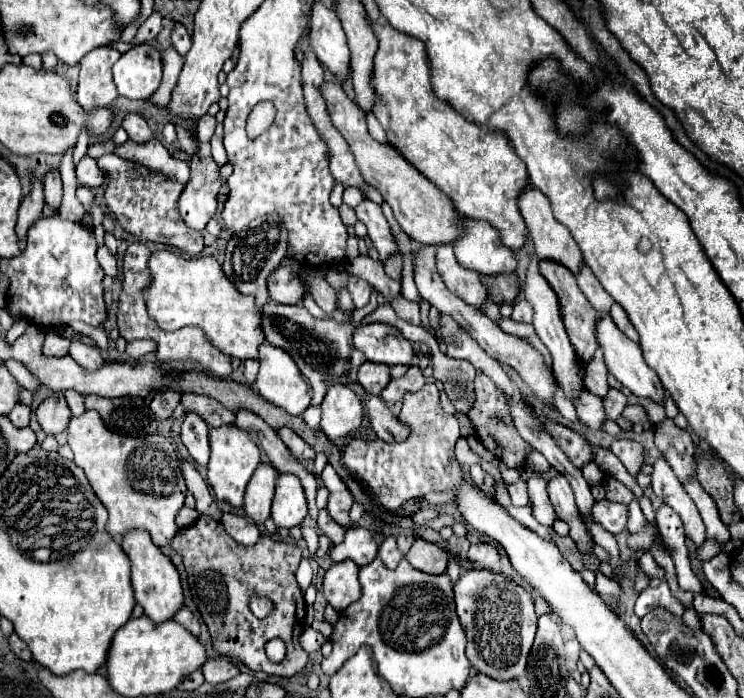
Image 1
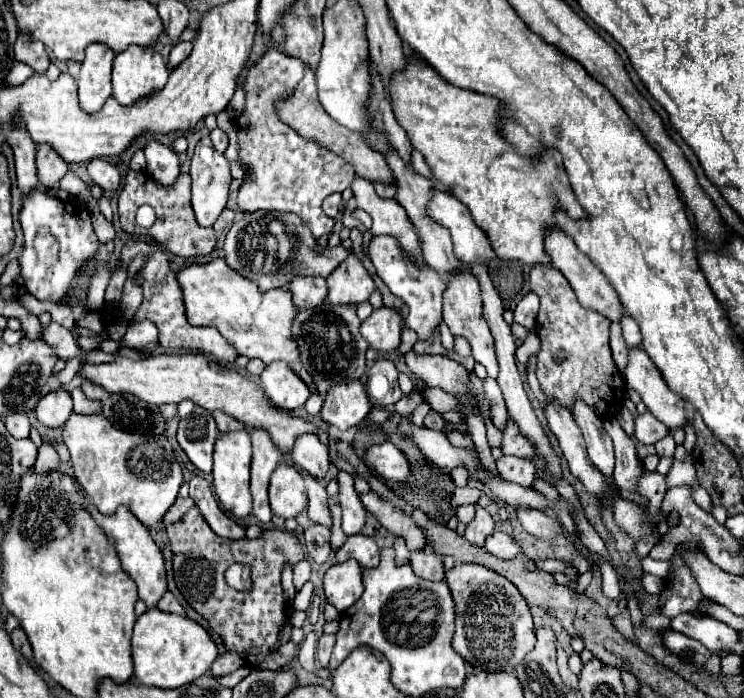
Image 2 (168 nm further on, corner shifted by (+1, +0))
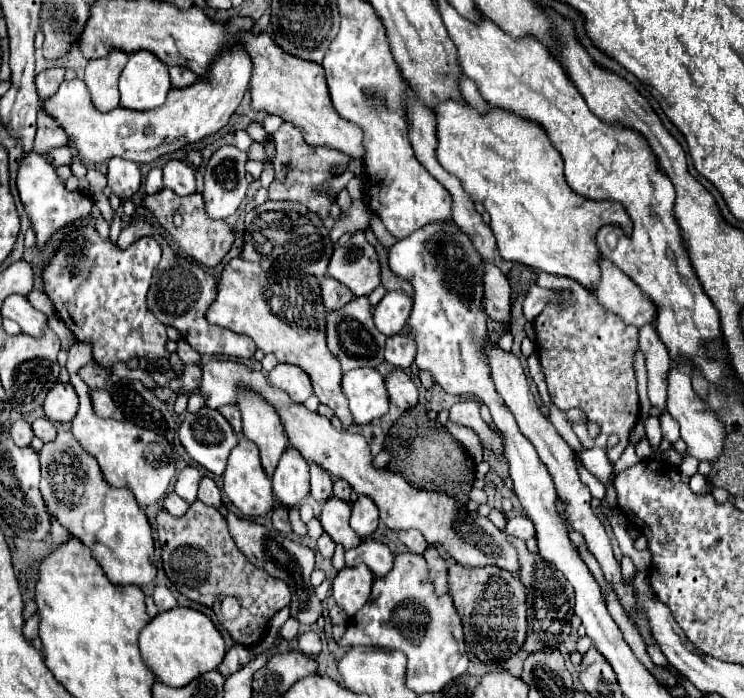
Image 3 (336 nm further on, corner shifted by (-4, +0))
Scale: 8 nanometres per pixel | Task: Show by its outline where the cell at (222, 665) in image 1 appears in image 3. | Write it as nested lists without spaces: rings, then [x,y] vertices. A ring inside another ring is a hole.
[[[235,644],[235,646],[225,654],[225,660],[219,664],[217,670],[219,670],[223,676],[229,676],[229,674],[241,670],[247,662],[251,662],[251,652],[249,652],[245,646]]]

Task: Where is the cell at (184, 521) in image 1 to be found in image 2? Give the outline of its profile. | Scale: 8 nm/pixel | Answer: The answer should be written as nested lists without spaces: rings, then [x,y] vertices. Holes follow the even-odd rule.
[[[178,498],[178,500],[174,502],[174,506],[168,510],[168,514],[164,516],[164,524],[166,524],[166,526],[168,526],[168,524],[176,524],[192,506],[194,506],[194,500],[192,500],[192,498]]]

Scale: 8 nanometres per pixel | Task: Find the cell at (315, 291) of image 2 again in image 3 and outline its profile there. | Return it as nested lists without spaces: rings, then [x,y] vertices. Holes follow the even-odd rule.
[[[329,276],[321,280],[321,292],[323,292],[323,304],[327,310],[339,310],[339,306],[345,306],[353,300],[353,294],[349,294],[349,288]]]

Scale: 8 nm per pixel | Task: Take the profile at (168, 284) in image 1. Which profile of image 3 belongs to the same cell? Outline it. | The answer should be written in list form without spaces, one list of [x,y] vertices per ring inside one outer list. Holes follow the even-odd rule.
[[[233,258],[221,278],[217,300],[207,310],[207,322],[233,332],[251,336],[257,348],[265,354],[275,354],[279,362],[295,364],[303,368],[313,384],[313,392],[321,404],[329,406],[335,416],[341,420],[343,428],[355,426],[353,416],[349,414],[345,394],[341,394],[341,364],[333,356],[325,342],[325,306],[321,302],[321,286],[317,276],[301,272],[281,272],[281,270],[263,270],[259,262],[249,262],[243,258]],[[281,304],[281,312],[277,306]],[[283,314],[283,316],[281,316]],[[289,316],[289,322],[285,322]],[[295,316],[295,318],[293,318]],[[307,328],[307,330],[305,330]]]

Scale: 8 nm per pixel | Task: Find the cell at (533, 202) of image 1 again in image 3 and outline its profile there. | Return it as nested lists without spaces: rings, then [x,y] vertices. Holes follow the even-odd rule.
[[[601,260],[601,282],[597,292],[593,294],[605,310],[615,312],[617,316],[625,318],[627,324],[633,324],[637,328],[645,324],[653,324],[653,318],[657,318],[657,306],[641,294],[641,288],[613,262]]]

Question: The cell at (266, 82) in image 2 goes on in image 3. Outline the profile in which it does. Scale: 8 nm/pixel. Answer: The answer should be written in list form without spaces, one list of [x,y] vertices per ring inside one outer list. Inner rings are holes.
[[[283,122],[281,128],[273,134],[275,140],[275,158],[273,158],[273,168],[277,172],[275,182],[269,186],[269,200],[293,200],[293,202],[301,202],[305,204],[309,210],[313,210],[315,214],[319,214],[321,218],[329,216],[329,206],[335,202],[335,198],[325,196],[315,192],[315,184],[327,182],[331,178],[335,178],[331,174],[331,168],[341,164],[347,166],[347,162],[351,158],[347,158],[347,154],[341,154],[339,150],[333,150],[329,146],[313,146],[307,144],[301,130],[297,130],[295,126],[291,126],[289,122]]]

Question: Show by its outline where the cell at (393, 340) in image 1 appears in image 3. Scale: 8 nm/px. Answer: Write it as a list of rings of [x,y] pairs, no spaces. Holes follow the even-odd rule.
[[[403,290],[387,292],[373,312],[375,326],[385,336],[399,334],[399,332],[403,332],[403,328],[407,324],[411,308],[413,308],[413,298],[409,294],[405,294]]]

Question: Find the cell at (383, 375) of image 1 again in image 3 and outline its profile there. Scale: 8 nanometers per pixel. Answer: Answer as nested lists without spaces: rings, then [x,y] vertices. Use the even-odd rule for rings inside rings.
[[[393,370],[385,378],[385,384],[387,384],[391,404],[395,404],[403,410],[411,410],[413,406],[417,406],[419,392],[417,392],[415,382],[411,380],[411,376],[405,370]]]

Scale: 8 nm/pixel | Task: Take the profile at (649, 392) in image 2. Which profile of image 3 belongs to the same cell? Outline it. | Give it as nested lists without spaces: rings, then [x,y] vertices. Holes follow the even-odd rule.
[[[677,368],[669,370],[669,396],[667,396],[667,406],[669,414],[679,422],[681,426],[681,440],[687,444],[687,454],[705,460],[705,462],[715,462],[721,456],[723,442],[725,442],[725,424],[713,414],[705,400],[697,398],[693,388],[691,388],[691,378]]]

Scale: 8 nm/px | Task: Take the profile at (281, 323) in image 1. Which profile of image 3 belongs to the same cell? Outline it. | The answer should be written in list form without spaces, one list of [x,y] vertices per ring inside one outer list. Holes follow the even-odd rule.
[[[355,298],[347,306],[333,310],[327,314],[327,342],[329,350],[341,360],[341,370],[349,372],[361,366],[371,366],[377,368],[385,358],[383,358],[383,348],[385,348],[387,336],[383,336],[373,322],[373,312],[371,304],[367,298]]]

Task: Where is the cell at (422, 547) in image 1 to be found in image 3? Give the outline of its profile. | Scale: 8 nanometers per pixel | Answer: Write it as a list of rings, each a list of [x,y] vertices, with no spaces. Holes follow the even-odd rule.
[[[429,546],[423,554],[423,558],[427,560],[427,566],[429,566],[429,574],[433,578],[433,584],[435,584],[435,592],[441,596],[441,594],[447,594],[449,592],[449,586],[447,586],[447,562],[441,558],[441,554]]]

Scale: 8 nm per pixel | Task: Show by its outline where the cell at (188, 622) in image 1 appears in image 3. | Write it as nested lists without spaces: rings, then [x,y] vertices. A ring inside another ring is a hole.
[[[155,586],[153,588],[153,600],[155,600],[155,606],[159,608],[159,612],[165,612],[165,610],[171,610],[177,606],[177,600],[167,586]]]

